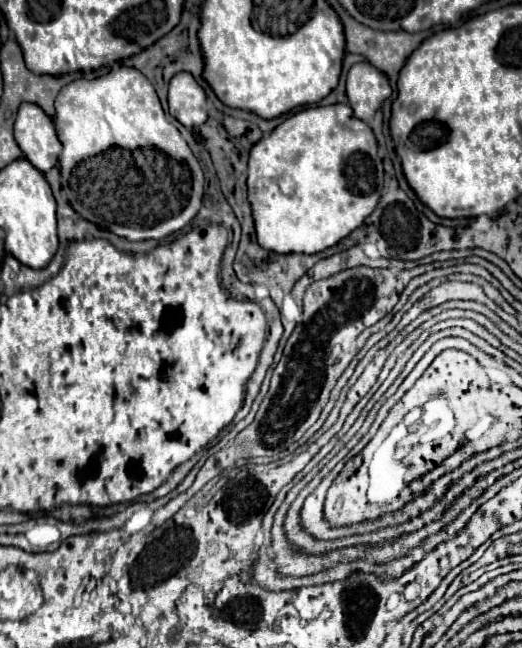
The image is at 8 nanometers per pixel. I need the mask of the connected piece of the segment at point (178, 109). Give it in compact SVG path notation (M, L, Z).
M177 73L169 83L169 113L185 127L201 127L207 121L207 95L191 73Z

